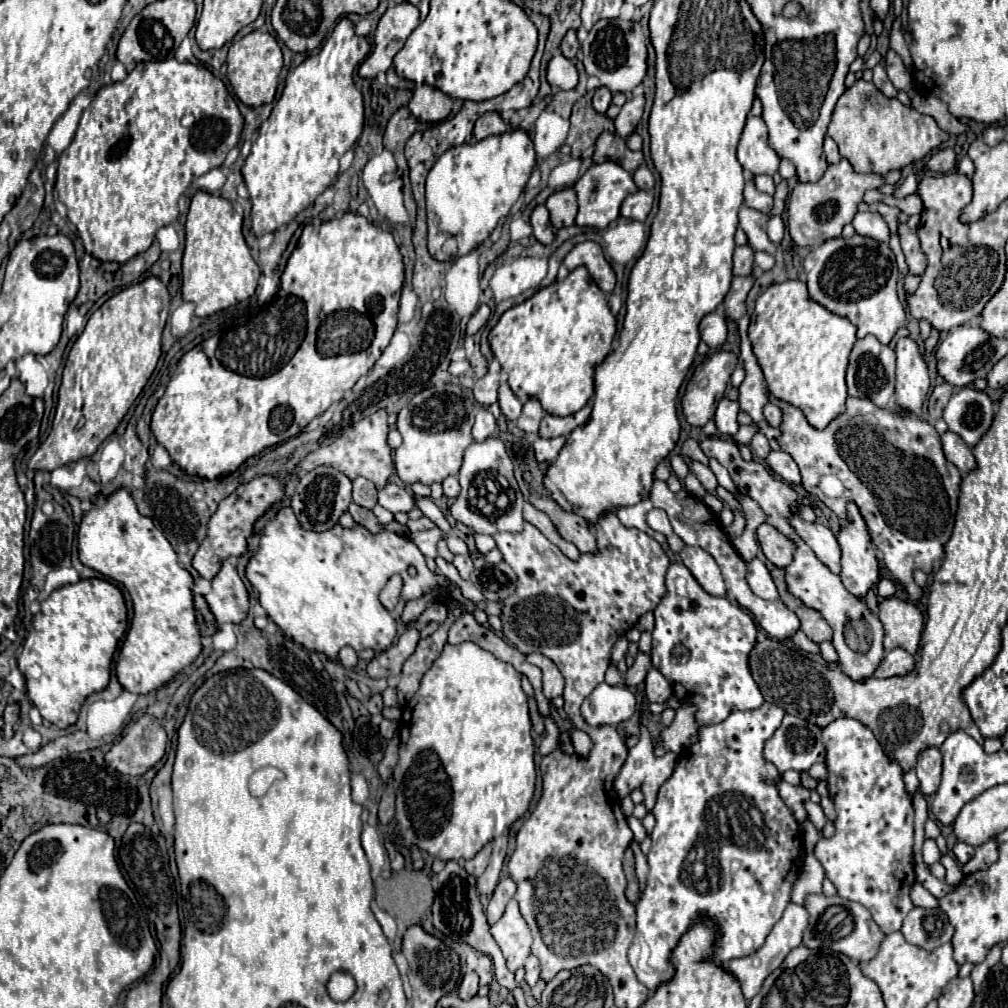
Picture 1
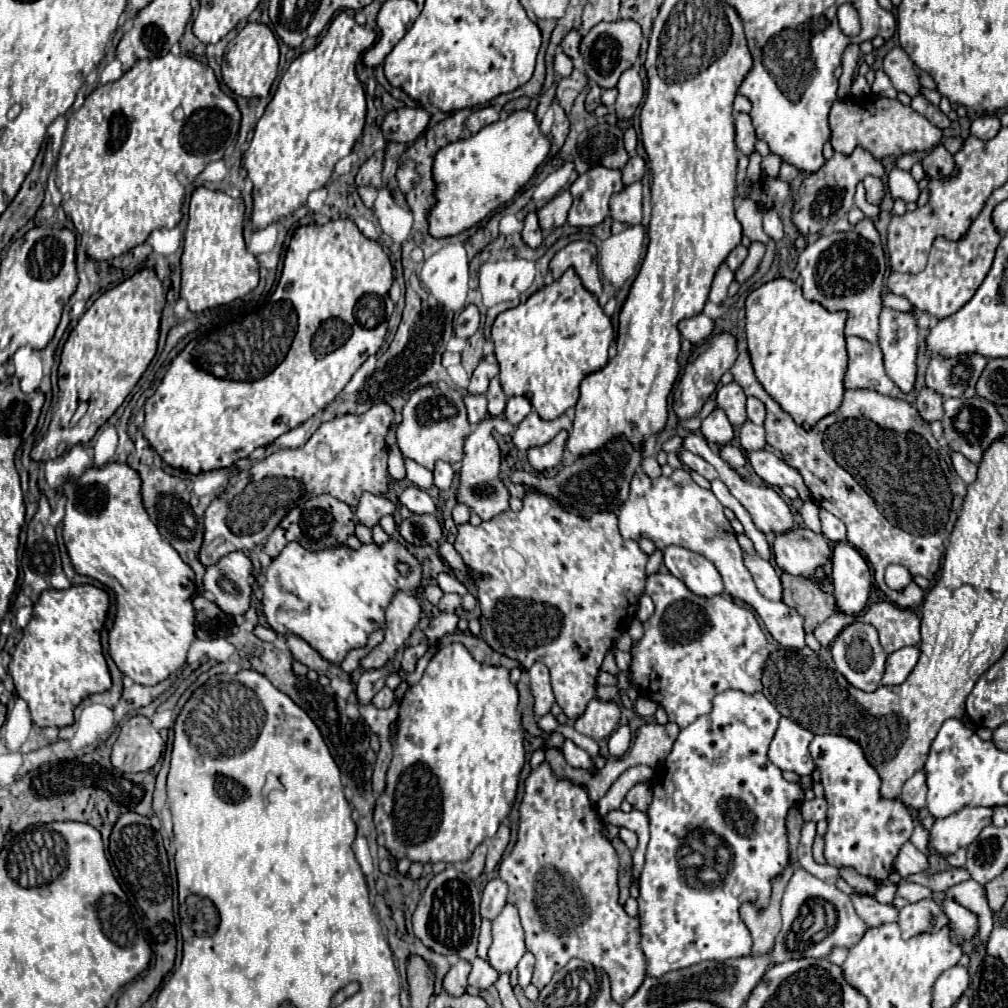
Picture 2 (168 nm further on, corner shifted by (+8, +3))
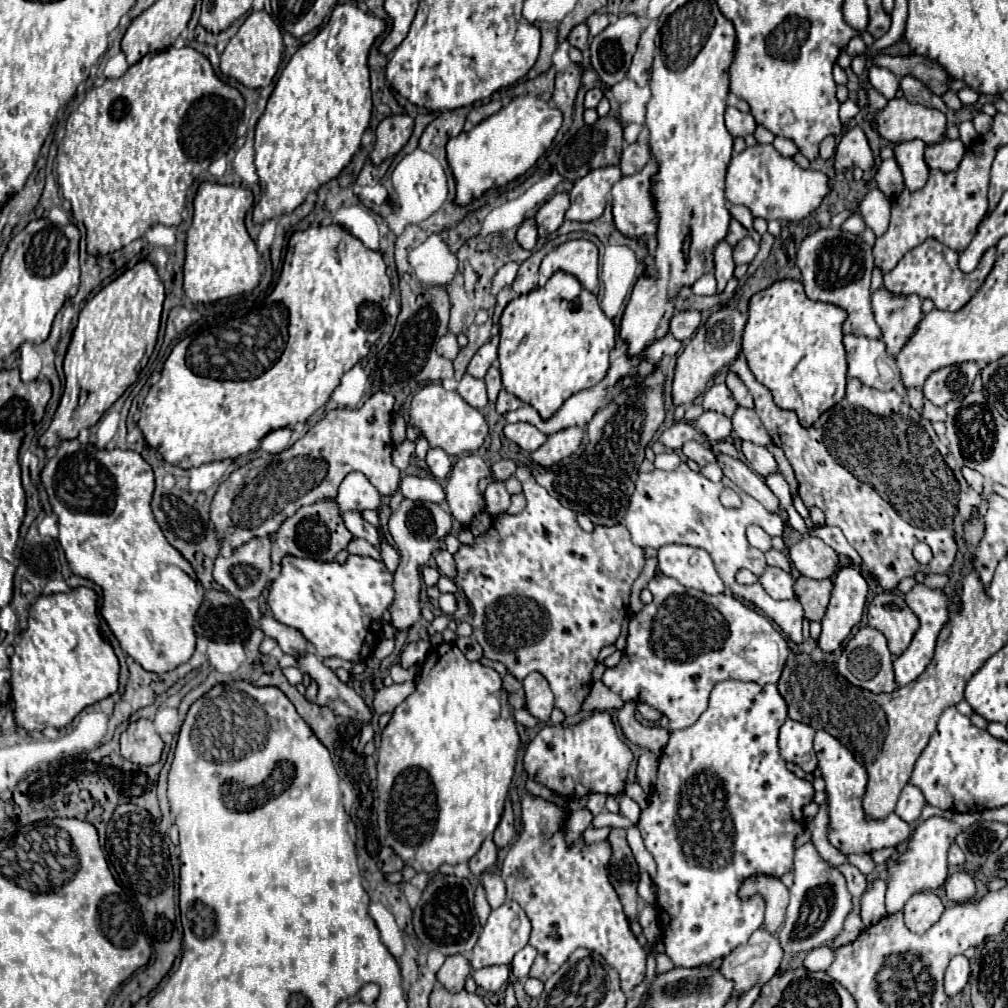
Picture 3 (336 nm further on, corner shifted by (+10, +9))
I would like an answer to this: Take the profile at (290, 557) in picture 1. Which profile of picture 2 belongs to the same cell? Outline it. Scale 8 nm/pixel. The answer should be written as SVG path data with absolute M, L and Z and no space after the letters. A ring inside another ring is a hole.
M390 540L384 546L376 544L364 544L360 550L350 550L348 546L342 548L330 548L322 552L308 552L298 542L290 542L278 558L272 560L272 564L266 570L266 582L264 582L264 598L262 598L262 610L266 614L266 620L272 630L278 634L294 634L304 638L324 660L332 664L340 664L350 650L364 648L368 636L380 628L384 622L384 608L390 604L396 590L412 590L420 584L422 572L418 560L408 552L406 546ZM402 560L410 566L408 576L402 576L396 568L396 562Z

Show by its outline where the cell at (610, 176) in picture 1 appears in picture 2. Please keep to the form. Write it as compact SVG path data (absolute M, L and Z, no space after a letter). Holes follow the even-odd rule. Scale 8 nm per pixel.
M596 166L570 186L574 204L568 212L570 226L598 226L608 216L608 200L624 188L620 170Z

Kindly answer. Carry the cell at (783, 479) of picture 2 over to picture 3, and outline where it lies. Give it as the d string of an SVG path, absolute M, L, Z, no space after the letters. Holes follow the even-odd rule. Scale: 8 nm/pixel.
M742 442L742 452L744 452L750 468L754 472L762 474L764 478L778 472L778 464L776 464L774 456L764 446L758 446L758 444L752 444L752 442Z

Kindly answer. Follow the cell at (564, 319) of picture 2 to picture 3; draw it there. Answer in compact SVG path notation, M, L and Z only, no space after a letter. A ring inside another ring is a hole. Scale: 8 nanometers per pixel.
M558 270L542 288L534 288L532 292L512 300L500 316L498 360L500 360L502 384L510 394L530 404L544 420L548 420L564 404L566 398L584 388L594 386L606 376L608 354L614 348L614 342L616 342L616 326L600 310L596 296L590 294L586 288L582 288L582 284L574 276Z

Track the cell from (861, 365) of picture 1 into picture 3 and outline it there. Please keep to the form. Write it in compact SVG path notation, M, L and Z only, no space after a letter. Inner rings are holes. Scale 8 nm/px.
M844 336L848 354L848 378L858 378L862 384L876 390L894 390L900 384L896 360L886 356L882 340L866 336Z

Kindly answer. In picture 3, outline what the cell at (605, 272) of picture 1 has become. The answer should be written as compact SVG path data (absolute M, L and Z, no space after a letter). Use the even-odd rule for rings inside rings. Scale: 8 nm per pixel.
M568 240L548 252L540 264L542 282L558 270L576 276L588 292L598 294L598 248L594 242Z

